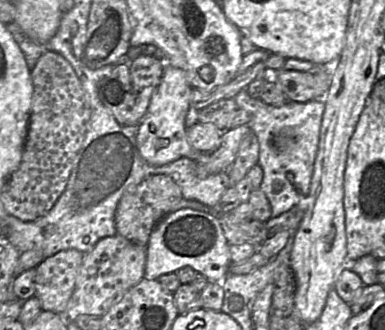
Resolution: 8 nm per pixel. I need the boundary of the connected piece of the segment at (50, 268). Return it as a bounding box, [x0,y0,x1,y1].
[36,249,84,313]

